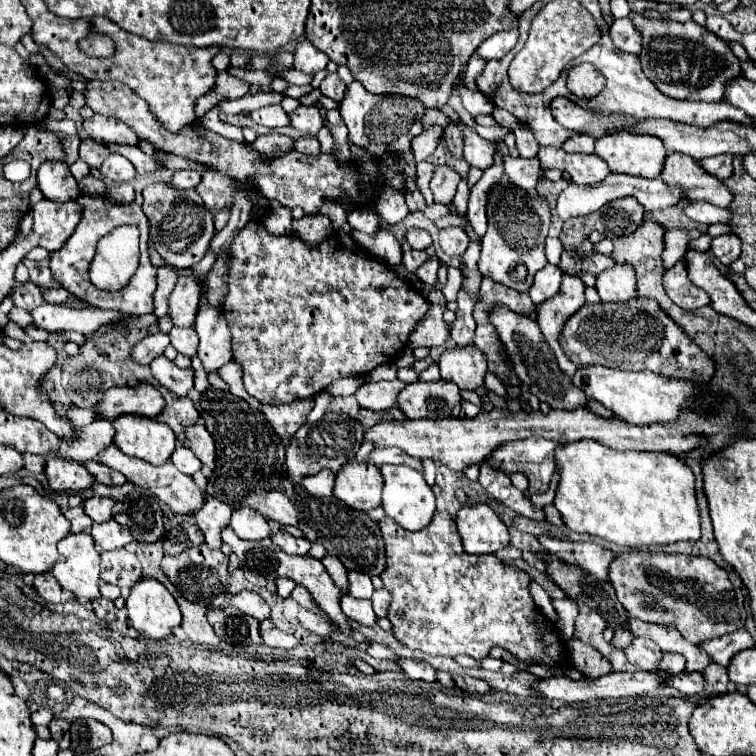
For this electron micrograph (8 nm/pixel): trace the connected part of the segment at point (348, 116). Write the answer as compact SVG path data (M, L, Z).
M351 82L347 84L347 92L339 112L349 128L349 140L361 148L367 148L371 156L375 158L395 156L399 160L399 166L415 164L411 138L423 132L421 118L425 116L425 106L419 100L407 98L407 96L395 96L395 94L375 96L367 92L361 82Z

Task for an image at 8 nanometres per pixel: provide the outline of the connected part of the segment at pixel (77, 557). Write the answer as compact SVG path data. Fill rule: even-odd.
M87 532L67 534L57 546L59 546L59 554L63 556L63 560L59 564L55 564L51 572L57 578L57 582L61 584L61 588L71 592L73 598L77 598L77 600L91 602L91 600L101 598L101 592L99 592L99 552L93 546L91 534L87 534Z

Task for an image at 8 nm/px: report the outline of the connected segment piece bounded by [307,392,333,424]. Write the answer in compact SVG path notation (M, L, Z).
M319 392L319 394L315 394L315 396L313 396L313 400L315 400L315 408L311 410L311 414L309 414L309 418L307 418L307 422L309 424L313 424L317 422L317 420L321 420L321 416L327 412L327 408L329 408L329 404L331 404L333 396L331 396L329 392Z

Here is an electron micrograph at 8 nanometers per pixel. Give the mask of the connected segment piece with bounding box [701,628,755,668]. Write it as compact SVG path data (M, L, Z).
M745 628L733 632L733 634L727 634L727 636L721 636L721 638L715 638L715 640L709 640L709 642L703 642L701 644L701 650L719 666L729 666L733 654L741 652L741 650L747 650L747 648L753 648L755 642L753 638L749 636L749 632Z

